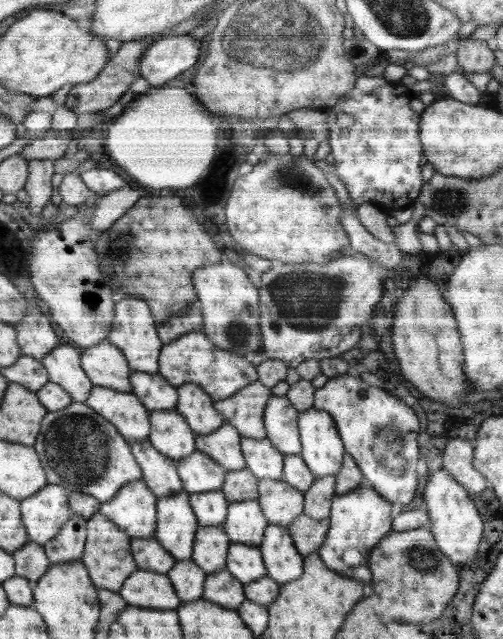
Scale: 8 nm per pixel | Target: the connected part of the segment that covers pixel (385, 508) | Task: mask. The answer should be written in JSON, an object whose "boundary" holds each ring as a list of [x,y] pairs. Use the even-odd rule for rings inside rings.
{"boundary":[[[367,484],[345,495],[335,495],[329,514],[329,529],[318,553],[325,565],[338,574],[347,573],[357,581],[371,581],[368,569],[370,551],[391,531],[391,503]]]}

